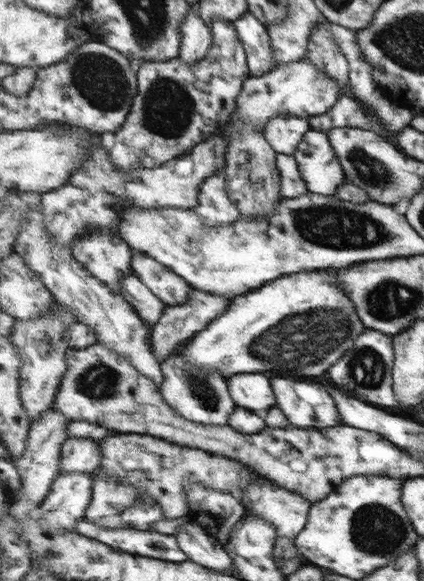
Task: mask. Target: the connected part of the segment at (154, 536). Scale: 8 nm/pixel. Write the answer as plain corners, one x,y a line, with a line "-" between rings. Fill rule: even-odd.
83,518
77,533
95,538
129,554
158,558
169,562
189,561
188,554
179,546
176,535
163,534
155,530
133,528
103,528

